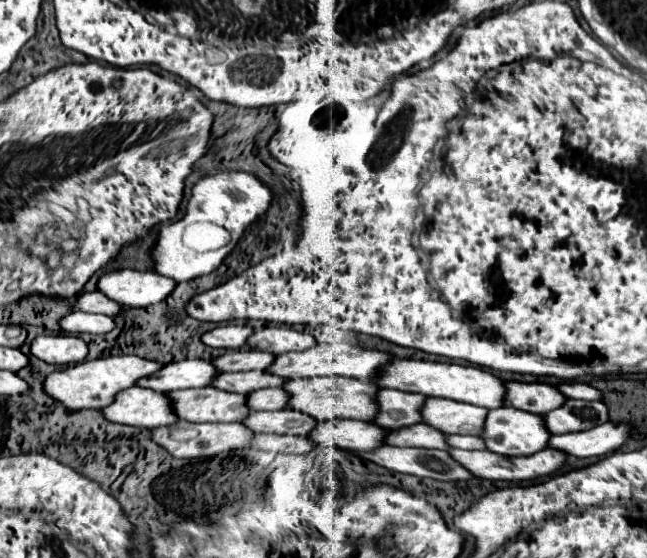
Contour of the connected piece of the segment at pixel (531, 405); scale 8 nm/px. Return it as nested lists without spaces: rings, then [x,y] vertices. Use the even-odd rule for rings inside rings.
[[[507,381],[505,391],[507,395],[503,399],[503,407],[515,407],[535,415],[545,415],[547,411],[553,411],[565,401],[565,397],[547,383]]]

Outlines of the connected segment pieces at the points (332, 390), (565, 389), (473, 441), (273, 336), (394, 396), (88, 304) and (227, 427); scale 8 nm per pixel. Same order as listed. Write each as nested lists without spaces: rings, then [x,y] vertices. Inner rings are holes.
[[[313,377],[313,379],[291,379],[283,383],[283,389],[287,389],[287,395],[291,395],[291,407],[293,411],[303,411],[305,415],[311,415],[319,421],[329,419],[363,419],[371,421],[377,415],[377,387],[369,381],[349,379],[349,377]]]
[[[563,381],[555,385],[567,399],[585,399],[585,401],[595,401],[601,399],[601,393],[593,387],[589,387],[587,383],[579,383],[579,381]]]
[[[445,435],[449,447],[457,449],[485,449],[485,443],[481,437],[469,437],[469,435]]]
[[[265,327],[261,331],[255,331],[251,335],[251,339],[247,339],[247,345],[251,349],[259,349],[259,351],[267,351],[273,355],[281,355],[281,353],[289,353],[289,351],[305,351],[309,347],[313,347],[317,341],[307,335],[307,333],[299,333],[295,329],[287,329],[287,327]]]
[[[379,389],[377,403],[379,403],[379,415],[371,423],[379,423],[379,427],[399,429],[407,425],[415,425],[421,421],[421,405],[425,397],[423,395],[411,395],[403,391],[391,391],[391,389]]]
[[[99,291],[95,293],[81,293],[75,297],[75,309],[77,311],[85,311],[85,313],[103,313],[109,317],[115,317],[121,311],[119,303],[113,303],[111,299],[107,299],[105,295],[101,295]]]
[[[179,421],[179,423],[167,425],[167,427],[151,429],[151,439],[157,445],[161,445],[163,449],[167,449],[177,459],[211,457],[211,455],[219,455],[223,451],[243,449],[243,447],[249,447],[253,435],[255,433],[251,433],[241,423],[187,423],[187,421]]]

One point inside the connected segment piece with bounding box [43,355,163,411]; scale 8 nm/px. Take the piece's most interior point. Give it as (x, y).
(93, 384)

